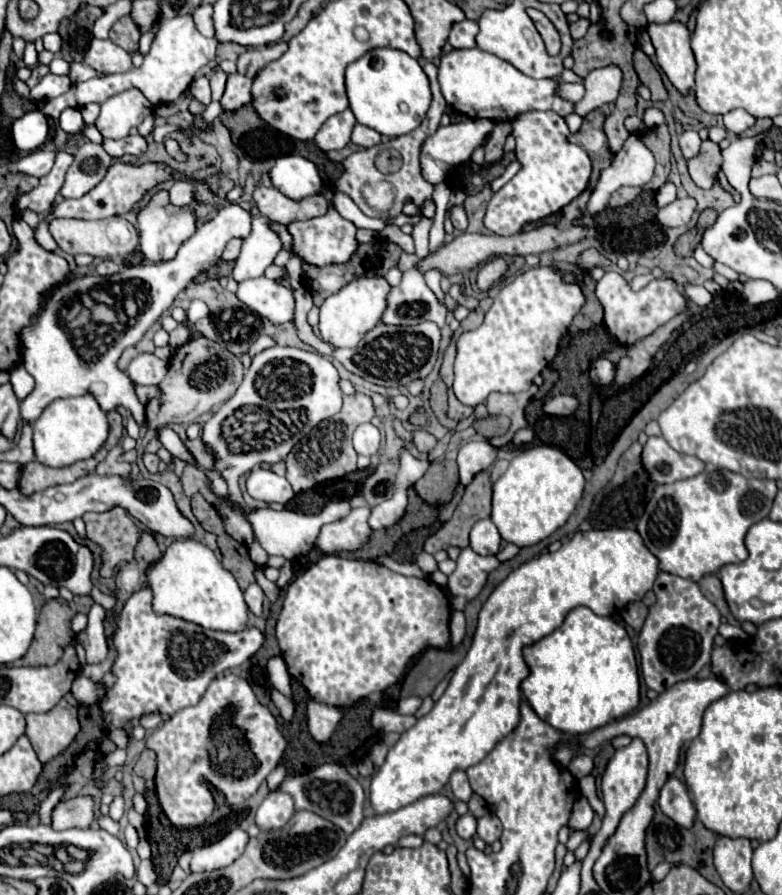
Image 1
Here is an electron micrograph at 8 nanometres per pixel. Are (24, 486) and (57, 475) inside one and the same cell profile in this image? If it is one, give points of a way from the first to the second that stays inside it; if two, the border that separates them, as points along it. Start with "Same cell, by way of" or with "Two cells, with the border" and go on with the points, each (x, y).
Same cell, by way of (40, 479)

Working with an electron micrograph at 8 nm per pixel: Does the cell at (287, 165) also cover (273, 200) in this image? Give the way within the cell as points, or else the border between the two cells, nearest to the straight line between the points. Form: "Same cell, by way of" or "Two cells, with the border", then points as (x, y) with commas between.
Two cells, with the border (271, 185), (284, 194), (286, 198), (294, 200), (294, 202), (301, 202), (312, 196), (323, 195)

